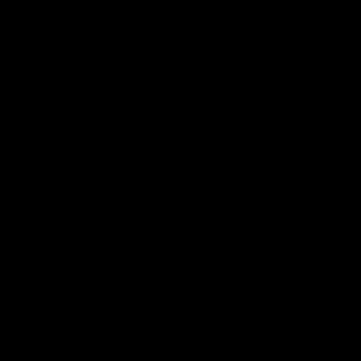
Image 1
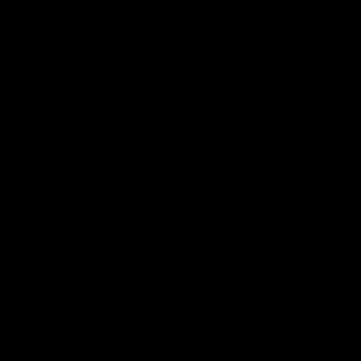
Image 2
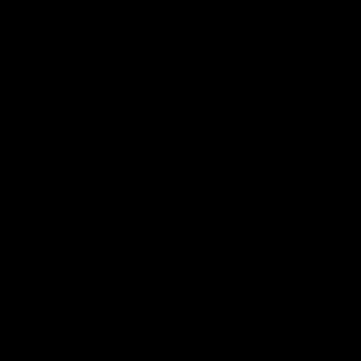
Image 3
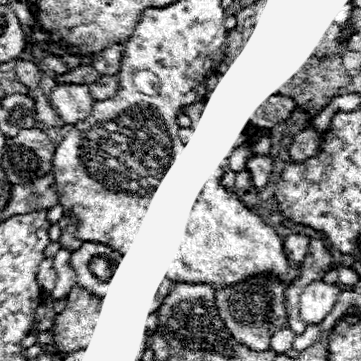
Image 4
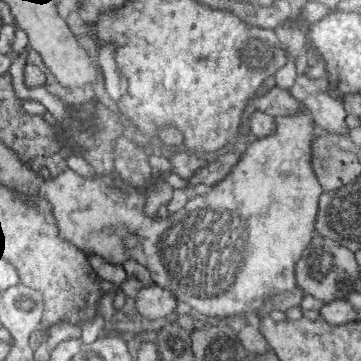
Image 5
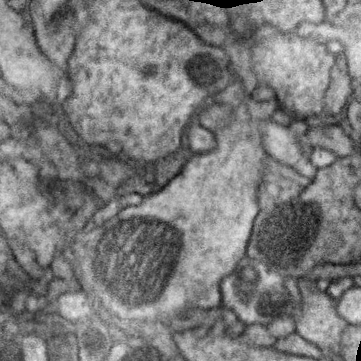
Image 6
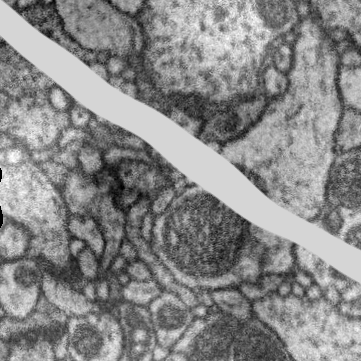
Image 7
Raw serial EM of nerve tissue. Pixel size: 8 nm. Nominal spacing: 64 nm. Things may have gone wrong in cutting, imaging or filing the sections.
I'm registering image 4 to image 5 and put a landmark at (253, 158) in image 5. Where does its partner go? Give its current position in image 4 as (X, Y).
(262, 230)

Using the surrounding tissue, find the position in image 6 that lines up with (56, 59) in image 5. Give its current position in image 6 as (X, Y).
(7, 53)

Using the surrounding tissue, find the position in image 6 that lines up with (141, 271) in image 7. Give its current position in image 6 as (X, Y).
(71, 284)

